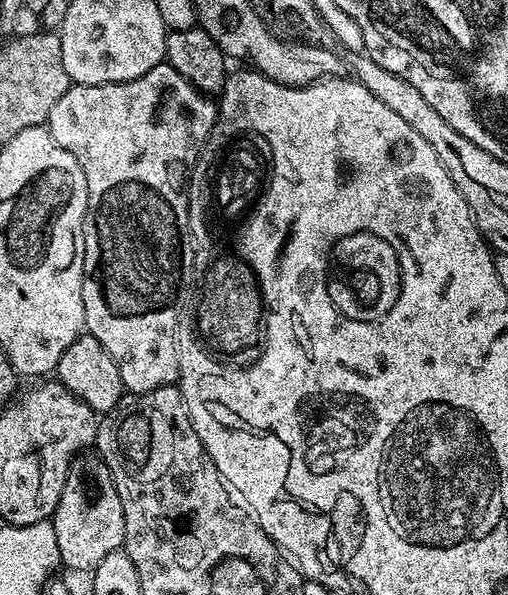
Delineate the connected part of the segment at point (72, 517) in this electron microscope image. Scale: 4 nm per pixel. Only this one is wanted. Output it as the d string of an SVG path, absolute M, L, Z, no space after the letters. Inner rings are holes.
M83 451L70 462L52 526L59 545L59 559L65 568L93 571L104 555L112 555L112 551L123 548L126 540L124 507L120 507L116 483L97 452Z

